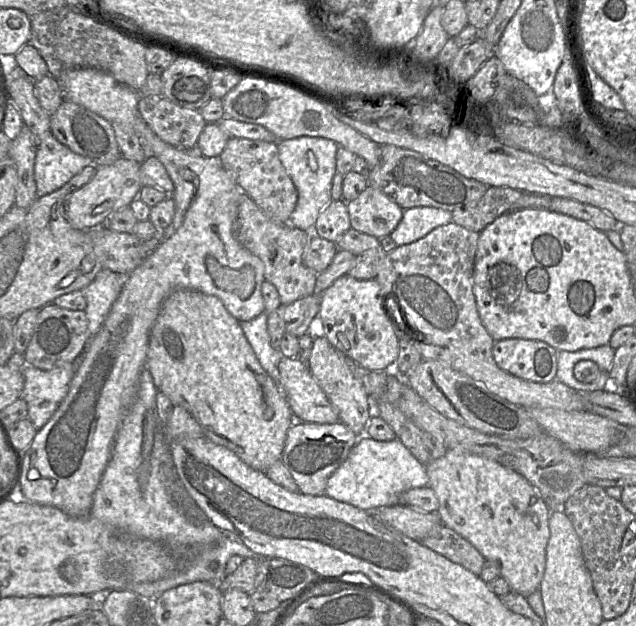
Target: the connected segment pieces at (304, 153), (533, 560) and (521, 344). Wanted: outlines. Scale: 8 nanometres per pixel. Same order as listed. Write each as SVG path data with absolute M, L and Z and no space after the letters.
M302 136L278 141L279 159L298 191L297 204L289 220L291 226L312 232L319 214L332 201L337 150L337 143L322 137Z
M448 449L446 453L425 465L428 486L438 499L438 515L442 524L468 540L486 560L499 564L501 574L511 591L524 597L538 590L546 565L549 540L548 505L535 488L518 472L486 457Z
M540 340L494 341L492 355L503 371L523 380L547 383L555 379L558 350Z

